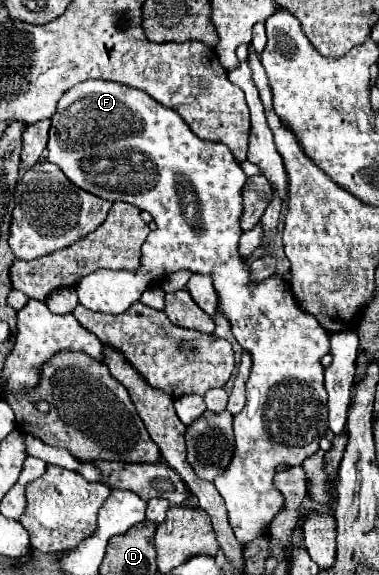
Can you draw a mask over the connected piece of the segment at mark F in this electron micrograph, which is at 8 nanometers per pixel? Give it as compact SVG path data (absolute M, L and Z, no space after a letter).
M86 80L64 92L52 116L48 162L60 166L68 180L82 190L110 202L130 202L140 210L150 212L158 224L156 232L150 232L142 244L142 264L138 270L96 270L78 282L76 294L82 306L94 312L120 314L130 308L130 304L138 302L148 286L160 282L162 276L168 276L170 272L188 270L192 274L212 276L218 294L218 308L230 322L238 344L252 356L252 370L246 382L246 406L238 416L234 416L234 456L228 470L214 480L214 486L226 502L230 526L238 542L252 542L266 532L270 520L274 520L280 508L284 508L283 495L272 488L276 468L280 464L302 464L318 450L318 434L326 434L328 430L324 368L320 364L320 358L328 354L328 332L316 324L314 316L300 310L282 276L274 274L260 282L250 278L250 266L238 252L238 240L242 234L242 186L246 182L244 170L234 160L228 146L200 140L192 134L176 110L158 104L142 90L108 80Z

